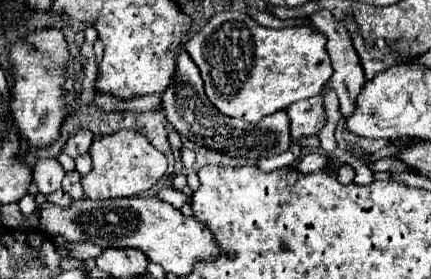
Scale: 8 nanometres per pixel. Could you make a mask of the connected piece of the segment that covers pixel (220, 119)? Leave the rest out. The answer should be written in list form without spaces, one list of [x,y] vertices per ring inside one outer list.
[[[185,50],[175,56],[175,76],[171,80],[171,86],[167,86],[167,90],[161,96],[161,106],[165,110],[165,118],[183,138],[195,142],[197,146],[205,146],[227,156],[247,156],[253,160],[255,156],[277,156],[287,152],[287,146],[291,144],[291,120],[287,118],[287,112],[275,112],[257,124],[227,118],[225,114],[221,114],[205,96],[199,68]]]

